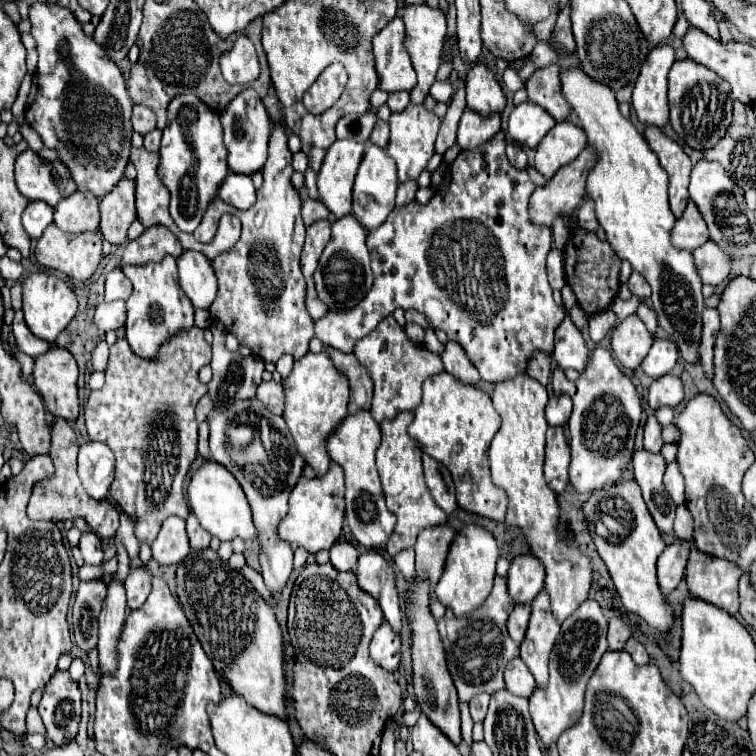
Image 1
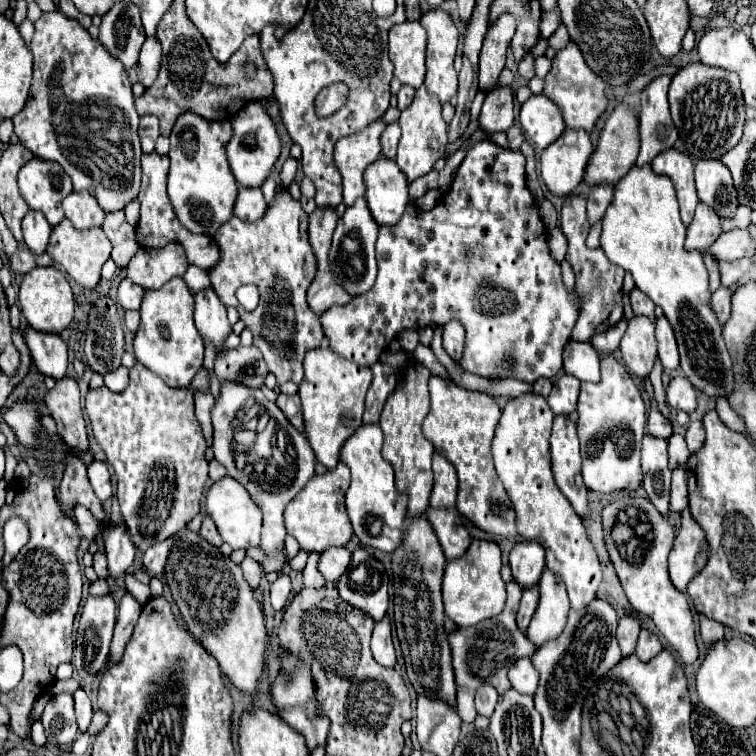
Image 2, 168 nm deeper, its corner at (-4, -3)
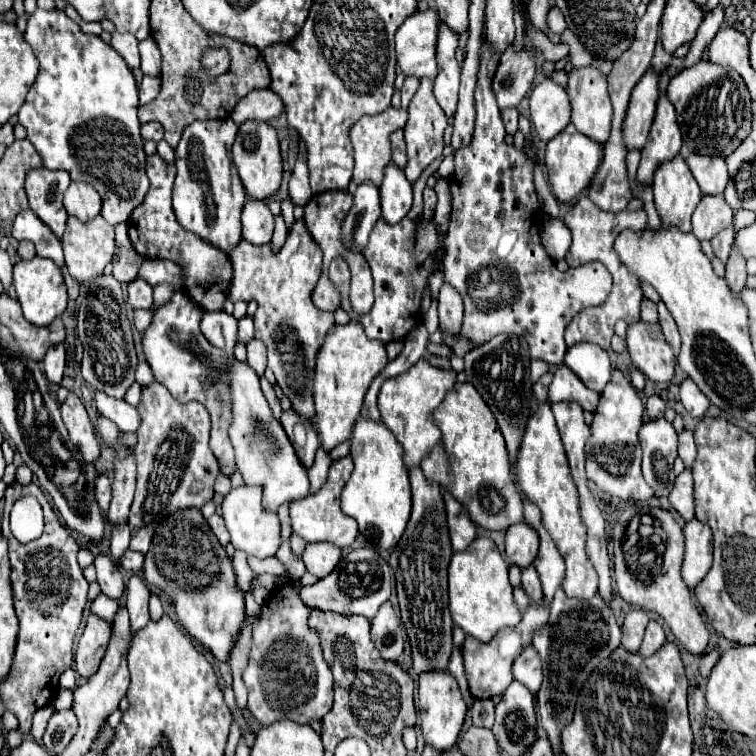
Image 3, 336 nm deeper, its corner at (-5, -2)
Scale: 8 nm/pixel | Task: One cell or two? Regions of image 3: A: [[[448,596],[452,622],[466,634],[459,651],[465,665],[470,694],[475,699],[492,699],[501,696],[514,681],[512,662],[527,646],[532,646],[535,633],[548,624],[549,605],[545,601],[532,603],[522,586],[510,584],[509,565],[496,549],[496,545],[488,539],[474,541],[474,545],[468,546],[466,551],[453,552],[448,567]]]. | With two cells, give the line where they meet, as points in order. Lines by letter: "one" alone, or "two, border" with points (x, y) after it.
A: two, border (513, 586), (512, 597), (520, 620), (515, 625), (502, 627), (485, 642), (466, 635)

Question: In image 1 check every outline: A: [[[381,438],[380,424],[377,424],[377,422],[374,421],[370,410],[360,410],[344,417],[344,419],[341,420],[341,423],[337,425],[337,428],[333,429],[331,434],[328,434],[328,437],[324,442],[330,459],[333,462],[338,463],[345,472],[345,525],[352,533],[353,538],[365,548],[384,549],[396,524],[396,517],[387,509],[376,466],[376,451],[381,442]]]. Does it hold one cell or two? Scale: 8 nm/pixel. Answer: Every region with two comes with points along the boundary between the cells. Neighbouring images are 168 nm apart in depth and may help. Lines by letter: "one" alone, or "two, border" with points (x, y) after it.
A: one

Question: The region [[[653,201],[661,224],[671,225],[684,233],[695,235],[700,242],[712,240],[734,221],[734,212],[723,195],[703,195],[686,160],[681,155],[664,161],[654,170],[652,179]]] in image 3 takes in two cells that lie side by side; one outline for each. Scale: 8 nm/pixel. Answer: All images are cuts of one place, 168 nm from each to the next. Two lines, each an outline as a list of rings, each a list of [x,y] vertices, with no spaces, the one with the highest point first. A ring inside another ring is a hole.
[[[681,155],[664,161],[654,170],[652,179],[653,201],[661,224],[671,225],[684,233],[691,232],[691,218],[696,206],[702,199],[702,191],[692,172],[687,167],[686,160]]]
[[[703,195],[691,218],[691,234],[700,242],[712,240],[734,221],[734,212],[723,195]]]

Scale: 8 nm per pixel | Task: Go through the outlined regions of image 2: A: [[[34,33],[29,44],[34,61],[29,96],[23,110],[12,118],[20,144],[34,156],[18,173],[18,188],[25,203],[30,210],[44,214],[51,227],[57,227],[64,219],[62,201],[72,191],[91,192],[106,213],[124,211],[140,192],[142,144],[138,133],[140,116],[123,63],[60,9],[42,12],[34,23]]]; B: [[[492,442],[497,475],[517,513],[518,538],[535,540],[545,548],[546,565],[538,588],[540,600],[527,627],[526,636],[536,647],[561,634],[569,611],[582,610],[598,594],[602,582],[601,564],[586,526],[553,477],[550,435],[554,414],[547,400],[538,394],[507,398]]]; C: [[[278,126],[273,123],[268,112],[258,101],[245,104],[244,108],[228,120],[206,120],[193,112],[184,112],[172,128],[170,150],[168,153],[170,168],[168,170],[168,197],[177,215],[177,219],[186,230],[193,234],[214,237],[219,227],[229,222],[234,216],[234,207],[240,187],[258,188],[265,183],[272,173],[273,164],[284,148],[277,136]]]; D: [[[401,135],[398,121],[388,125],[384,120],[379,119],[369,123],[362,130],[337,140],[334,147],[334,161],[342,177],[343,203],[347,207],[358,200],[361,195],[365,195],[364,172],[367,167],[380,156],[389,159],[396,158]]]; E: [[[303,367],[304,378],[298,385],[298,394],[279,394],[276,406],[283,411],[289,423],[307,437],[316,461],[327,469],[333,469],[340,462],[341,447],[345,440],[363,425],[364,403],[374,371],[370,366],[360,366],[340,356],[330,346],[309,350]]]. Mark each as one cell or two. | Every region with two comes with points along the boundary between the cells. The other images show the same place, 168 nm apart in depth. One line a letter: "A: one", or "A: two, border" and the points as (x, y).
A: two, border (34, 157), (56, 161), (69, 177), (73, 190)
B: two, border (545, 565), (561, 578), (571, 608)
C: two, border (231, 120), (232, 131), (225, 145), (225, 155), (230, 171), (239, 187)
D: two, border (387, 124), (379, 139), (381, 155)
E: two, border (298, 394), (302, 413), (304, 432)

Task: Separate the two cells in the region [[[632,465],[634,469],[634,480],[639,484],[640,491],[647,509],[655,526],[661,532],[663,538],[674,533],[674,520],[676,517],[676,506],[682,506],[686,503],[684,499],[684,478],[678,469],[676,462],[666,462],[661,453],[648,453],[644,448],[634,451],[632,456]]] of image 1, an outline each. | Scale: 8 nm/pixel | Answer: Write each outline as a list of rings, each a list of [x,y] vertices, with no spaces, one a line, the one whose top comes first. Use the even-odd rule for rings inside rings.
[[[644,448],[634,451],[632,456],[632,465],[634,469],[634,480],[639,484],[640,491],[644,502],[647,504],[647,509],[651,513],[651,517],[655,523],[655,526],[661,532],[663,538],[667,538],[668,535],[674,533],[674,520],[676,517],[676,504],[673,499],[666,493],[663,476],[666,471],[666,459],[664,459],[661,453],[648,453]]]
[[[667,462],[666,471],[663,476],[663,484],[666,493],[673,499],[676,506],[682,506],[682,504],[686,503],[684,499],[684,478],[676,462]]]

